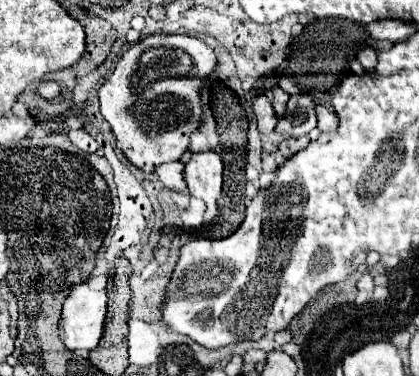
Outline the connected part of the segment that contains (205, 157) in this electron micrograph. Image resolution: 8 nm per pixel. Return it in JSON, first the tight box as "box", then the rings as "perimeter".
{"box":[184,152,222,224],"perimeter":[[[198,152],[194,156],[190,156],[190,160],[186,162],[186,168],[184,168],[184,180],[188,184],[188,190],[194,198],[202,200],[210,210],[206,210],[206,222],[204,224],[210,224],[218,212],[218,200],[222,196],[222,158],[218,152]]]}

